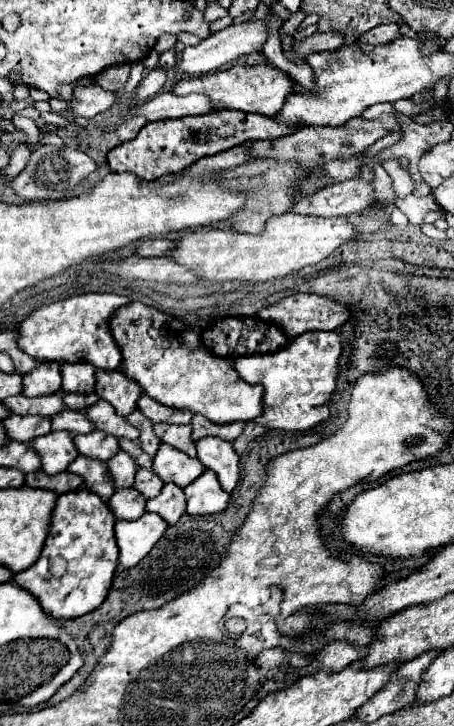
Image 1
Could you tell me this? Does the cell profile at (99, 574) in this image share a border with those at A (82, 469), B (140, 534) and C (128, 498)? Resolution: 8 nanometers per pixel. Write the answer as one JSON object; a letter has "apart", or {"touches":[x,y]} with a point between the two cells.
{"A":{"touches":[94,493]},"B":{"touches":[116,543]},"C":{"touches":[111,511]}}

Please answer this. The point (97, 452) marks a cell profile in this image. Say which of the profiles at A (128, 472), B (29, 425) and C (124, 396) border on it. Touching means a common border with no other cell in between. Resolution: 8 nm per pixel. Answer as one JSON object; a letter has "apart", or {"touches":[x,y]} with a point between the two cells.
{"A":{"touches":[113,455]},"B":"apart","C":"apart"}

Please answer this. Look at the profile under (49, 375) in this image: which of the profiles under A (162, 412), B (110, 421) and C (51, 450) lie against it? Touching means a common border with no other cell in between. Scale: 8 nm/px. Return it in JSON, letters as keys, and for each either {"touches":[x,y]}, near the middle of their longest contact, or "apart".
{"A":"apart","B":"apart","C":"apart"}

